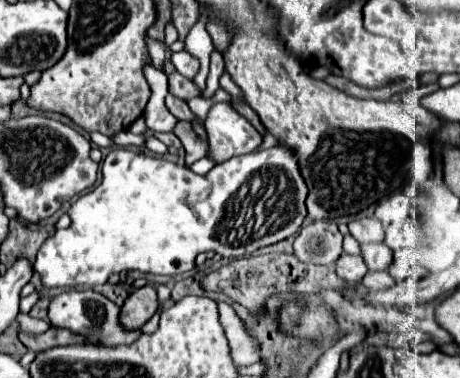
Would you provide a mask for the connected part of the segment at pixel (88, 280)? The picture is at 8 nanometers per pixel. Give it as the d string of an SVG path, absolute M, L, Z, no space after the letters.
M276 145L276 147L264 149L264 151L256 151L256 153L248 153L248 155L238 155L234 159L228 159L224 163L214 165L206 175L198 175L198 173L190 171L188 167L178 167L178 165L166 161L166 159L146 157L142 153L134 153L134 151L128 151L128 149L114 147L108 153L108 157L104 159L104 163L102 163L102 183L96 189L92 189L90 193L82 195L68 209L68 215L72 219L70 227L68 229L56 229L56 233L44 241L44 245L38 251L34 269L40 273L40 279L42 279L44 287L78 287L78 285L94 287L94 285L104 285L110 275L122 273L122 271L144 271L144 273L154 273L154 275L178 275L178 273L190 271L196 265L196 255L202 253L202 251L210 251L212 249L212 251L220 253L222 257L236 259L236 257L250 255L250 253L254 253L260 247L278 243L278 241L282 241L282 239L286 239L290 235L296 235L296 231L300 229L302 221L308 215L308 211L306 211L306 197L308 197L308 187L306 187L306 181L300 175L296 153L290 147L286 147L286 145Z

